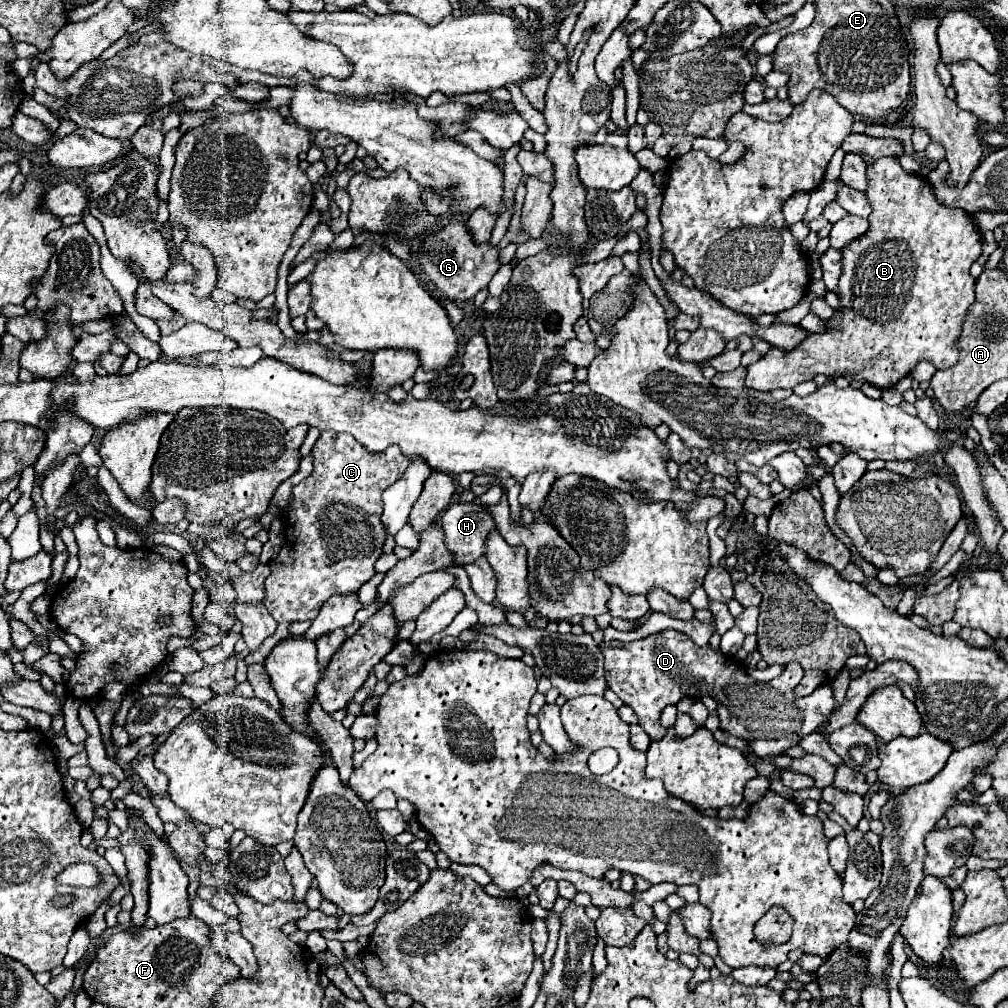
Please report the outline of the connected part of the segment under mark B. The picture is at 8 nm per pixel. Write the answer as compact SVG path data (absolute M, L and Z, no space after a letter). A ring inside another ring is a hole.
M881 157L867 169L869 189L865 191L873 215L869 215L869 235L857 239L853 247L843 251L843 275L839 279L841 311L825 321L829 331L823 335L809 333L809 339L797 347L797 351L773 351L747 367L745 387L755 391L793 389L799 383L811 381L815 375L841 373L851 381L867 381L879 389L893 387L899 379L911 373L919 359L929 359L937 369L957 363L955 339L961 333L967 309L975 301L975 279L969 275L969 267L981 255L983 237L979 227L971 221L971 215L957 207L941 207L933 199L933 187L919 175L905 173L897 159Z

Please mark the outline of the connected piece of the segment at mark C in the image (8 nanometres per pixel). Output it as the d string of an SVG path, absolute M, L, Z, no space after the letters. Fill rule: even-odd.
M321 431L319 439L313 445L313 473L291 489L289 511L283 511L285 519L285 543L277 557L269 561L271 575L265 579L265 607L277 623L295 623L295 621L313 621L321 605L333 593L359 591L367 579L375 575L375 561L381 557L387 531L381 523L381 495L383 491L401 479L405 467L409 465L407 457L389 447L377 455L365 451L351 435L337 435L335 431ZM333 437L345 437L335 443Z

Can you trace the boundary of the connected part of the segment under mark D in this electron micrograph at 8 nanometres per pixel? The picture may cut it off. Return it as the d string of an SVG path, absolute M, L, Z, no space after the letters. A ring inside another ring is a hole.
M671 629L631 643L609 641L601 645L601 651L607 687L635 711L639 725L651 741L659 741L667 733L659 723L661 711L667 705L677 705L683 697L713 695L719 703L717 711L721 729L747 743L753 743L757 757L785 753L789 747L797 745L801 737L821 727L835 707L829 685L817 687L813 693L815 697L811 695L797 699L793 695L793 689L803 677L801 667L795 663L789 663L777 679L769 683L757 683L745 673L743 665L721 665L721 661L729 661L721 651L715 651L709 645L697 647L685 633ZM689 679L695 681L689 683Z

